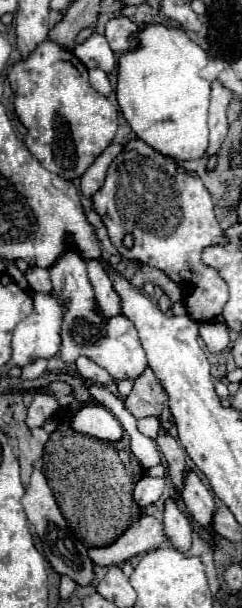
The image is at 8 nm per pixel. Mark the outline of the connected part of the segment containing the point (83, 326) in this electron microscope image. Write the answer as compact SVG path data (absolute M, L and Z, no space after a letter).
M66 251L52 267L50 267L50 277L52 277L52 285L54 285L54 295L58 299L62 299L66 311L64 311L64 323L62 323L62 349L60 349L60 357L66 361L66 363L74 363L80 355L86 355L90 357L96 365L104 367L116 381L120 379L136 379L144 369L146 369L146 353L140 345L140 339L138 339L138 333L136 333L136 327L134 323L124 317L124 315L116 315L112 319L102 319L96 315L94 311L94 291L92 291L92 285L88 281L88 275L86 275L86 261L76 253L76 251Z

